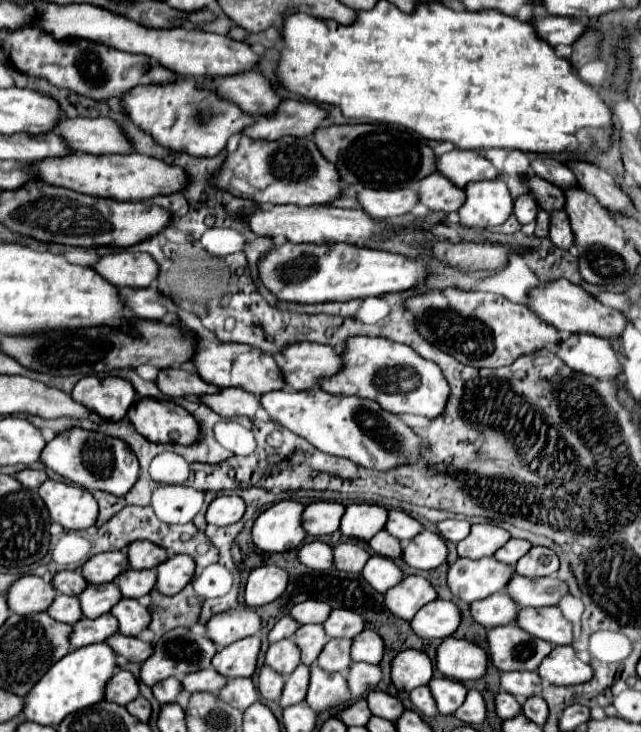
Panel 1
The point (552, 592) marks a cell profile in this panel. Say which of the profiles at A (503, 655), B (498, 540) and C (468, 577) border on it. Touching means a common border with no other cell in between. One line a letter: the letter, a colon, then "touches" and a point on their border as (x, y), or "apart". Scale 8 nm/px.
A: apart
B: apart
C: touches (509, 580)

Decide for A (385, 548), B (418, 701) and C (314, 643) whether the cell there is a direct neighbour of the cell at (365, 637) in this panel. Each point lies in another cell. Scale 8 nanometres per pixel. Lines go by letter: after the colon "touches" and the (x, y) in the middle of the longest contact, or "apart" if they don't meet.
A: apart
B: apart
C: apart

